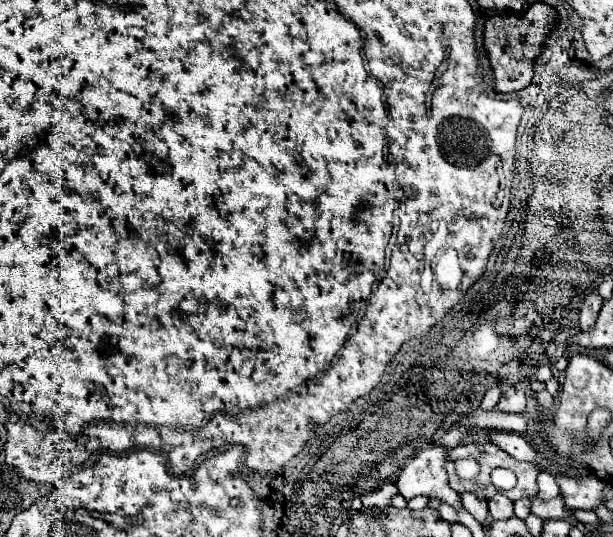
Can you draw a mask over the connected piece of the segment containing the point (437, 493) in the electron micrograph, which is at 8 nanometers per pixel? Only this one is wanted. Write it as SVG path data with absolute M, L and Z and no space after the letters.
M432 445L430 449L424 449L416 457L412 457L396 481L400 495L406 501L424 495L428 499L438 499L452 507L460 507L462 503L458 493L452 491L448 485L448 477L444 469L446 457L448 451L438 445Z

